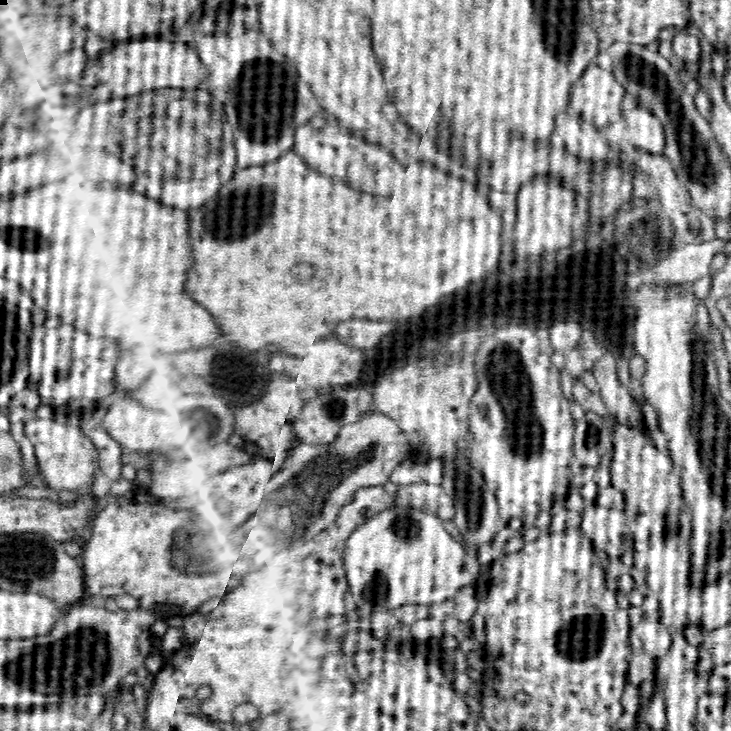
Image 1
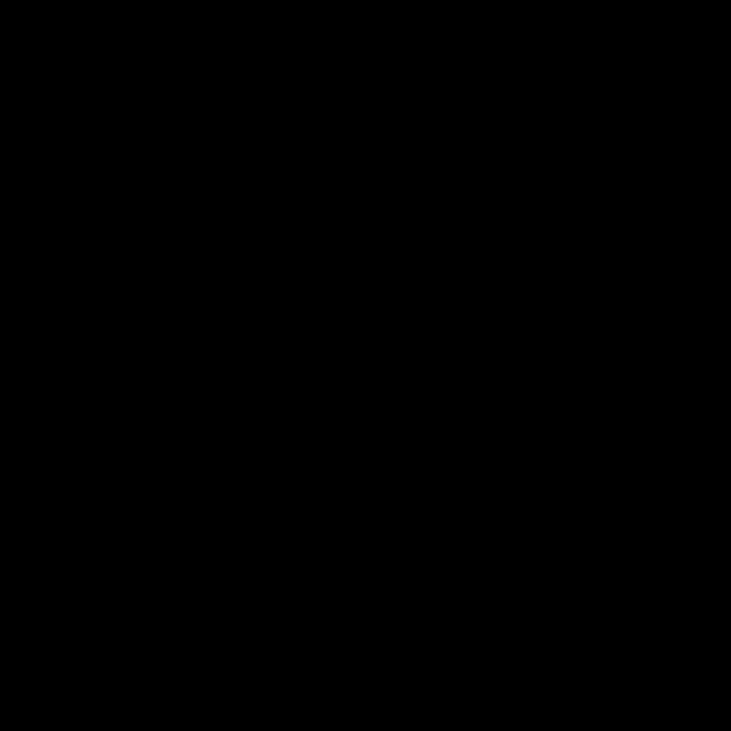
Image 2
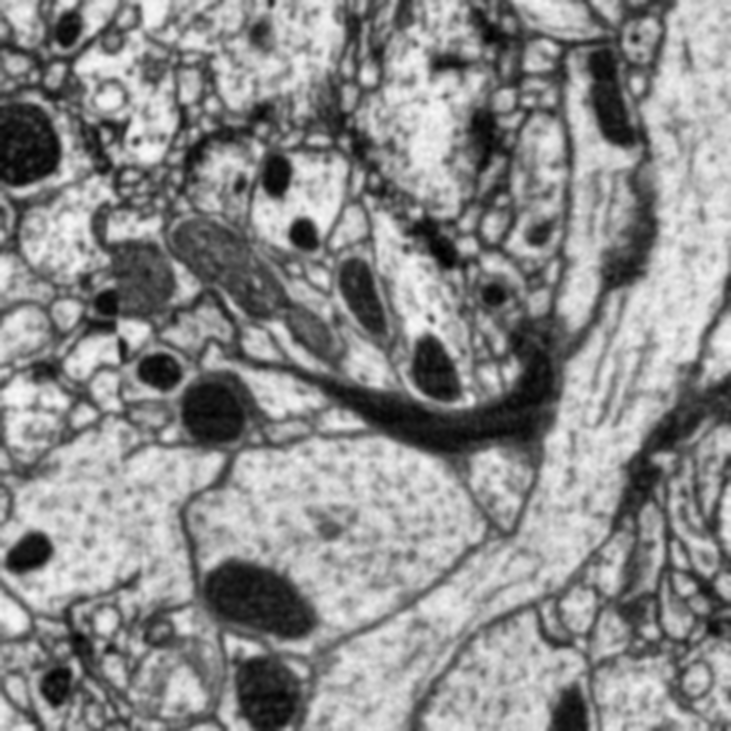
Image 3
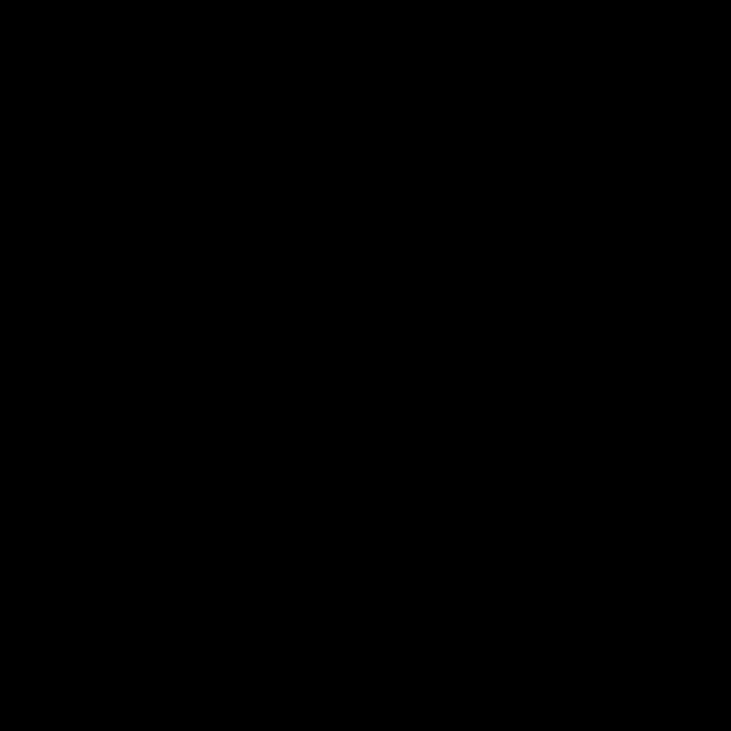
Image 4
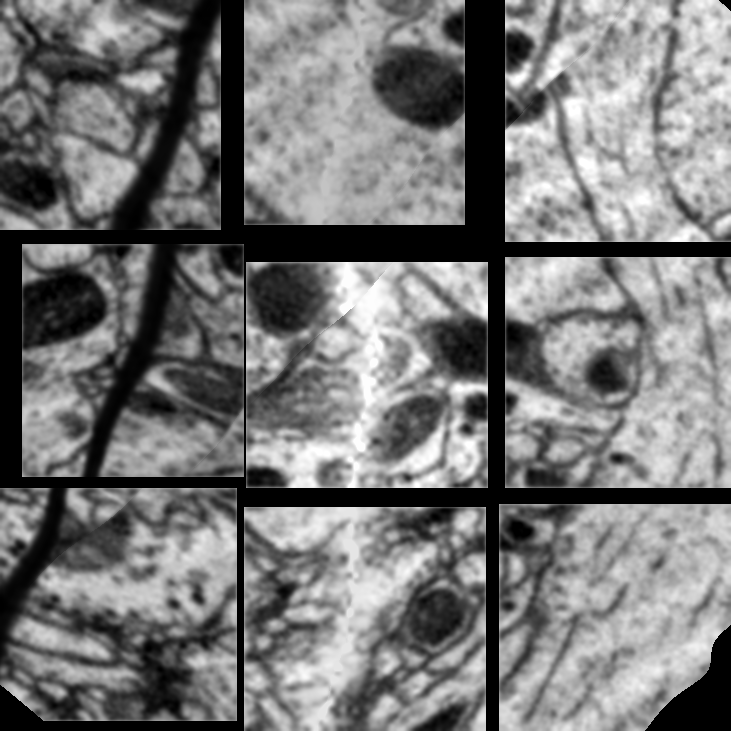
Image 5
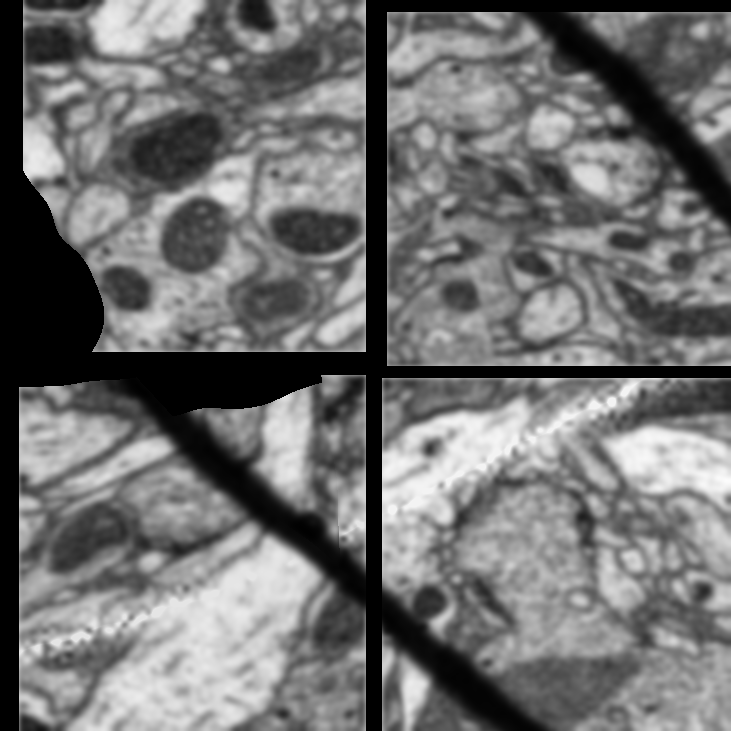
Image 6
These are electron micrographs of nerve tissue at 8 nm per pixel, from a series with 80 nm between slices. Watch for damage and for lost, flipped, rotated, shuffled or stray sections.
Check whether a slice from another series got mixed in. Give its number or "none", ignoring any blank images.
6

